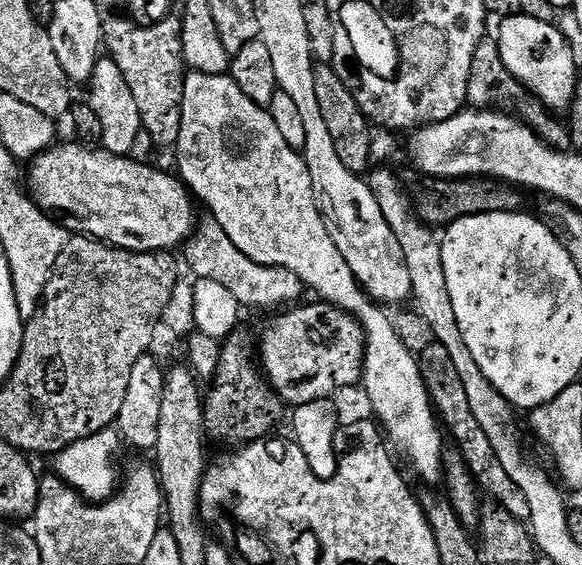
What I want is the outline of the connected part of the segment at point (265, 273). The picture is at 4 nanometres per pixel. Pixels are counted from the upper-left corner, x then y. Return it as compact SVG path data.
M211 217L199 220L198 229L193 230L192 238L184 244L182 254L196 279L218 281L218 285L223 285L230 289L230 293L234 293L234 297L244 309L280 306L283 308L285 305L295 304L299 300L296 298L306 291L304 284L294 273L281 267L263 267L250 261L250 257L239 251L234 241L230 241L230 237L226 237L222 225L218 225L218 221Z

